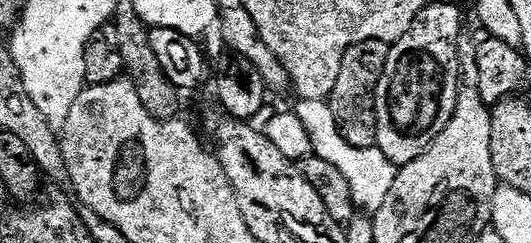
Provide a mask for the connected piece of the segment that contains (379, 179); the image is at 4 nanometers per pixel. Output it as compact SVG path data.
M299 100L296 105L293 111L297 118L301 118L301 126L309 130L312 153L325 159L330 165L337 166L337 170L341 170L346 182L349 182L354 207L367 214L381 210L381 206L385 206L385 197L388 196L389 190L393 190L396 165L391 164L389 158L385 158L385 154L378 146L373 148L349 146L349 142L341 138L337 122L333 122L333 110L327 100Z

